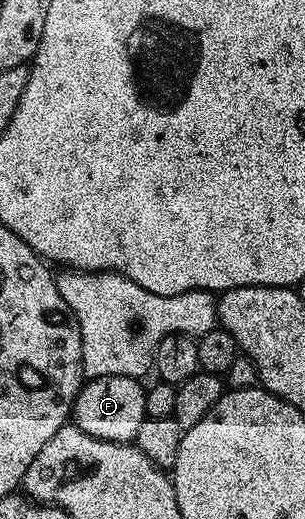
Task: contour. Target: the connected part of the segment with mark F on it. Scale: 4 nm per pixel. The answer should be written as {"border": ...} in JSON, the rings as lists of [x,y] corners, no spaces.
{"border":[[[123,375],[100,377],[83,382],[81,391],[74,398],[72,422],[84,433],[113,443],[134,443],[146,414],[146,387],[139,380]]]}

